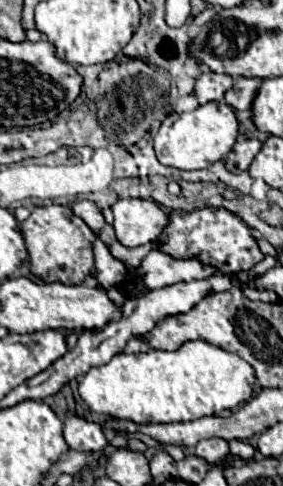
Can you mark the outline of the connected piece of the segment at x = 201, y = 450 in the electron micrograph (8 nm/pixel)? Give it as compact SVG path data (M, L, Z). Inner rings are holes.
M208 438L196 444L196 456L206 460L208 464L220 462L228 454L228 442L222 438Z

